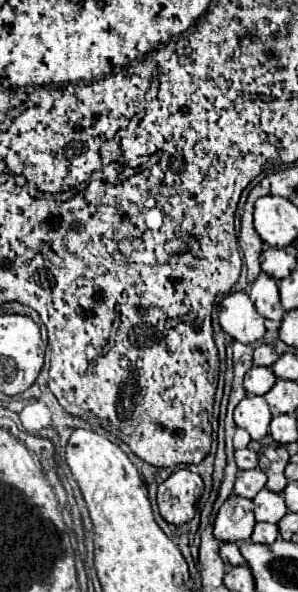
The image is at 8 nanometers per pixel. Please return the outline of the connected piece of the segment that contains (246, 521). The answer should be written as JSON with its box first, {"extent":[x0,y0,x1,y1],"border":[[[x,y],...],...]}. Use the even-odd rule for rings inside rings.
{"extent":[213,496,255,542],"border":[[[229,496],[213,522],[213,536],[219,542],[245,542],[255,528],[253,502],[241,496]]]}

